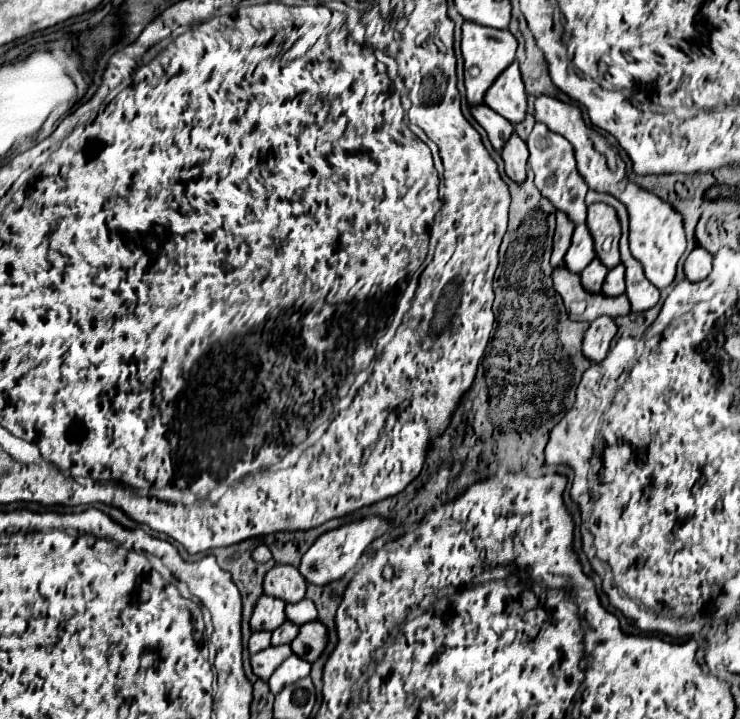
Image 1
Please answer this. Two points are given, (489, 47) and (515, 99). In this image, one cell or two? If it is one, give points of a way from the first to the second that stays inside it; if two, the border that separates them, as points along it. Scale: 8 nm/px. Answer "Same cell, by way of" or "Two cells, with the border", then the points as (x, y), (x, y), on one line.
Two cells, with the border (484, 103), (485, 94), (491, 87), (491, 84), (495, 82), (499, 74), (502, 74), (507, 69), (507, 66), (510, 66), (516, 60)

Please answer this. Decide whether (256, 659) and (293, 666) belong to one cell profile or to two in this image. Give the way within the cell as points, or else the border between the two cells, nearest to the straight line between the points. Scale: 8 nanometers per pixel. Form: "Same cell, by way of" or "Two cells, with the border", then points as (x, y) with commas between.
Two cells, with the border (267, 682), (271, 679), (273, 672), (294, 653)

